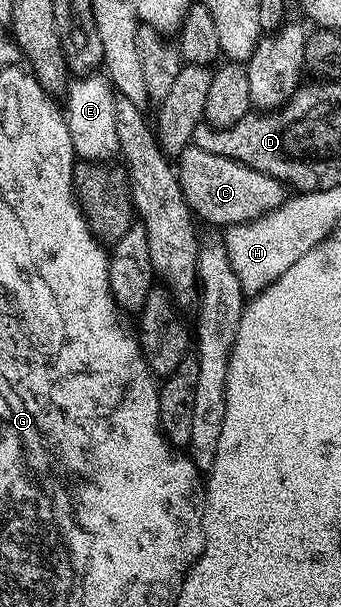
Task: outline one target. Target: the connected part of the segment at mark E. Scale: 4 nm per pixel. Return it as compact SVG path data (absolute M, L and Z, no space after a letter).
M104 74L78 75L68 81L63 97L63 111L74 153L82 160L112 161L112 156L116 157L121 147L119 134L115 134L115 89L109 77Z

